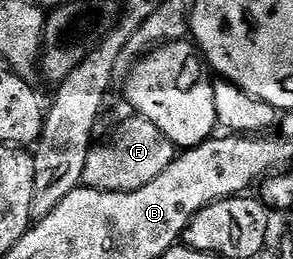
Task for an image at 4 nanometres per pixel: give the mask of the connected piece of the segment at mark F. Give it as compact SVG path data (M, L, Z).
M135 114L129 117L113 130L112 137L105 144L93 143L86 158L83 187L103 192L142 190L142 186L154 182L154 178L158 178L158 174L176 160L176 145L166 138L166 134L162 134L162 130L158 130L158 126L154 126L154 122Z

